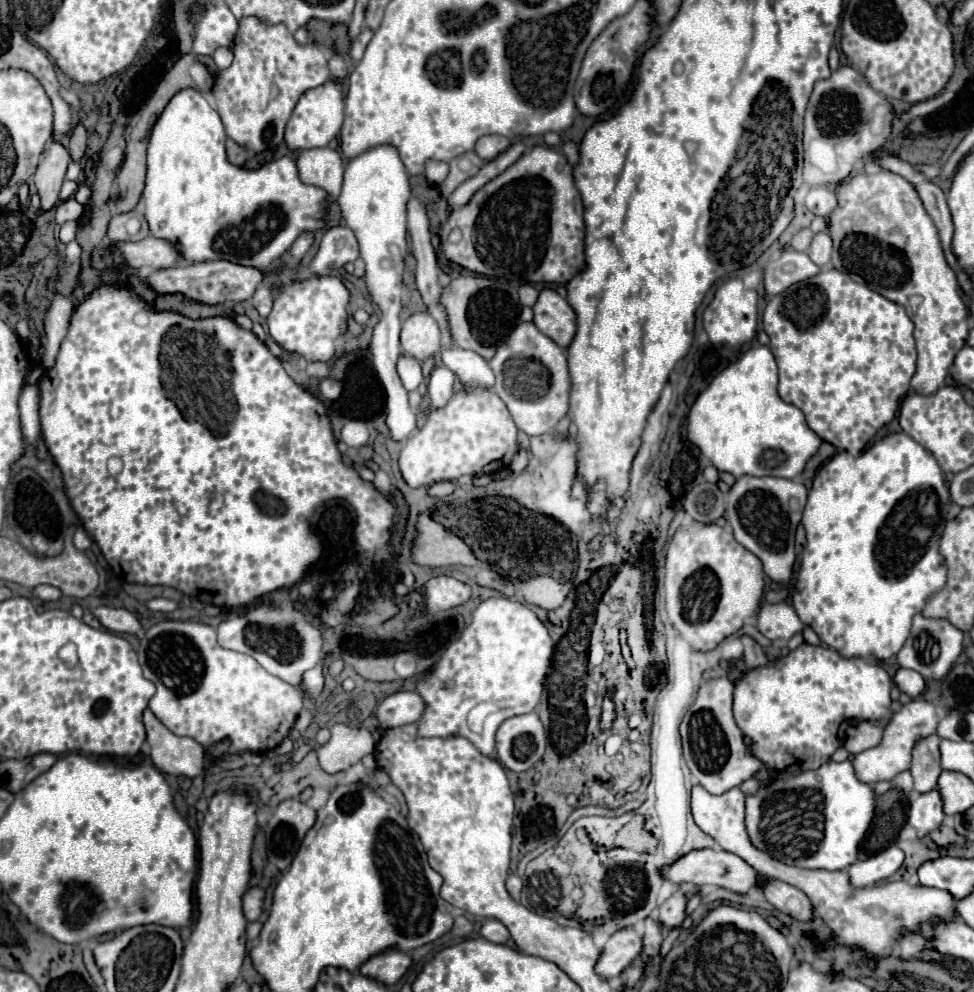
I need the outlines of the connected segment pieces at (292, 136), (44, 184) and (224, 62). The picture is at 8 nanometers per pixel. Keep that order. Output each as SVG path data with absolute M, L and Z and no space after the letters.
M326 81L320 87L304 91L286 125L284 139L286 139L288 149L302 151L302 149L312 149L312 147L326 147L340 133L342 119L344 119L344 97L342 97L340 87L334 81Z
M50 141L34 173L34 185L42 199L44 211L52 209L58 203L58 193L60 193L68 163L70 163L68 149L60 141Z
M216 47L212 53L212 59L218 65L218 69L230 67L232 65L232 51L228 47Z

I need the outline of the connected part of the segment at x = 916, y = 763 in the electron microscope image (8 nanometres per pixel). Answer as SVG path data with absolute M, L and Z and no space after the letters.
M936 733L928 735L928 739L920 739L912 749L912 767L910 773L914 777L914 791L926 793L936 787L940 777L940 751L938 751L940 737Z

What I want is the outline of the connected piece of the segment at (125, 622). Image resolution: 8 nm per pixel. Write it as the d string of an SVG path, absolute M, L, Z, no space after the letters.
M100 605L92 613L108 631L114 631L114 633L138 633L140 631L140 621L126 609Z

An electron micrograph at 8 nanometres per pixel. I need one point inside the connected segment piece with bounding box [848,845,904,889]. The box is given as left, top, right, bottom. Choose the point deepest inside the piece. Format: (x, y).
(864, 873)

